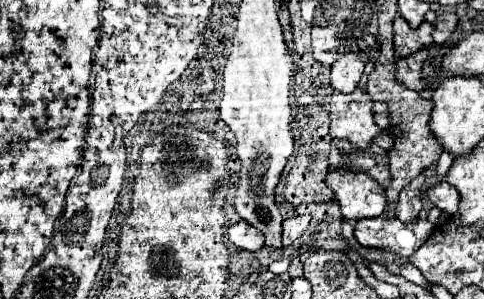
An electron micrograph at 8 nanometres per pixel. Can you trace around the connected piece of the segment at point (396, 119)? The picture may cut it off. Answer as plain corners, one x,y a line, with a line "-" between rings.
383,49
377,63
375,63
373,73
369,73
369,81
367,81
365,91
371,101
383,101
389,105
391,125
393,125
393,133
395,133
395,145
389,151
389,167
391,167
393,179
387,189
387,197
389,197
389,209
395,209
395,203
397,203
401,189
409,181
413,181
415,175
419,175
429,165
433,165
439,159
439,155
443,153
443,149
441,149
441,143
437,139
433,139
433,133
429,129
433,101
423,99
419,93
393,81
391,77
395,77
395,53
393,53
393,49

